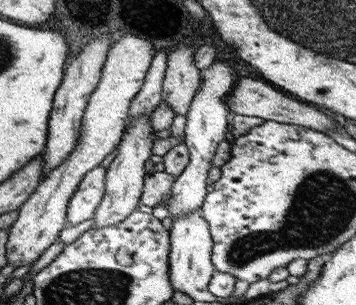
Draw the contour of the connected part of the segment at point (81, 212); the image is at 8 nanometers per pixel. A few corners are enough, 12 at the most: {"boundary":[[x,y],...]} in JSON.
{"boundary":[[106,169],[82,176],[65,210],[67,226],[91,219],[104,193]]}

